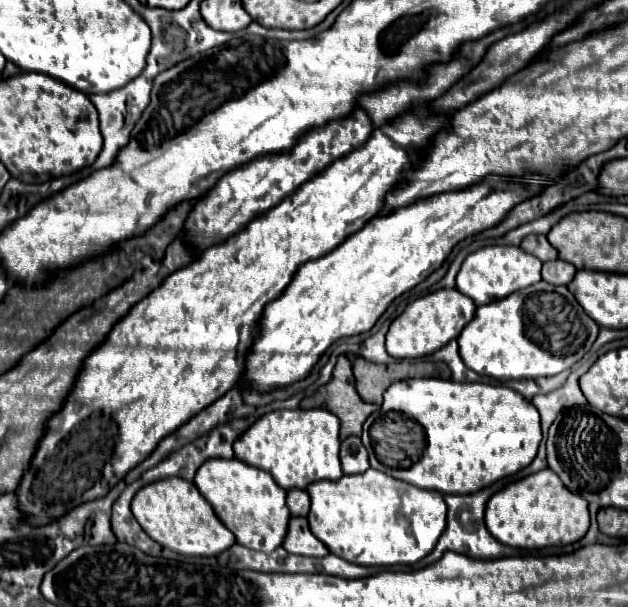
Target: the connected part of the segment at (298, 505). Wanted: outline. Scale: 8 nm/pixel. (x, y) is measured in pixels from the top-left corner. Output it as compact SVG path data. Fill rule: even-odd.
M288 491L286 503L294 517L306 517L310 511L310 497L306 491Z

